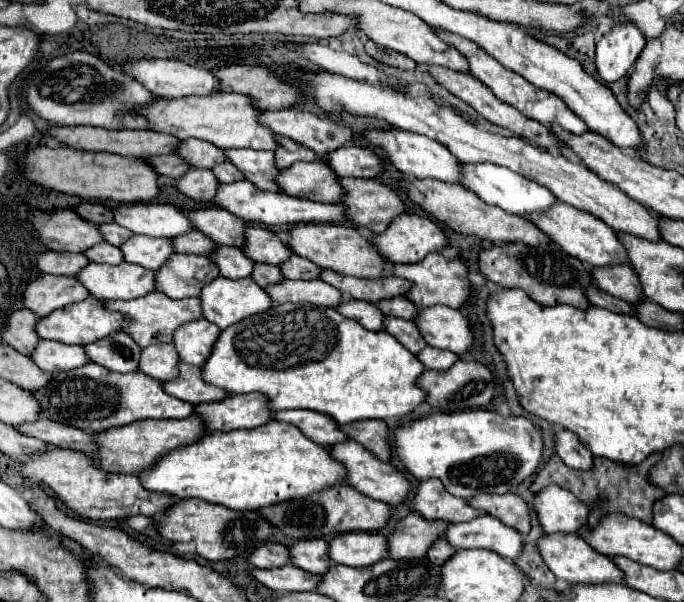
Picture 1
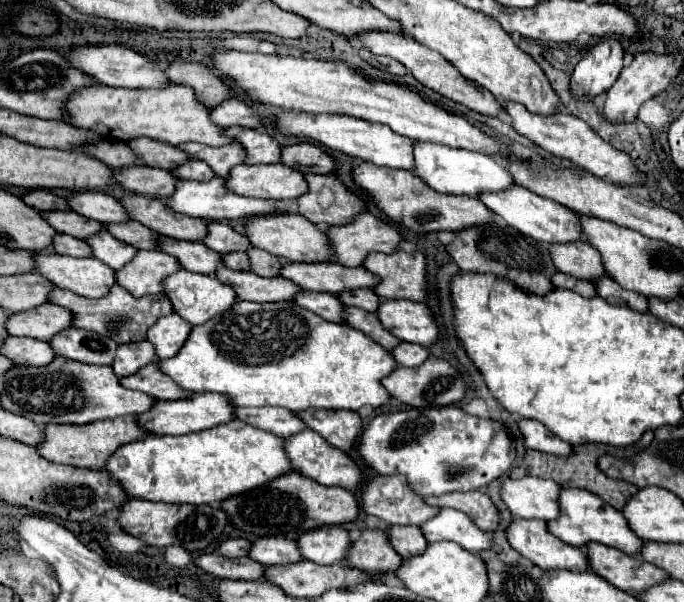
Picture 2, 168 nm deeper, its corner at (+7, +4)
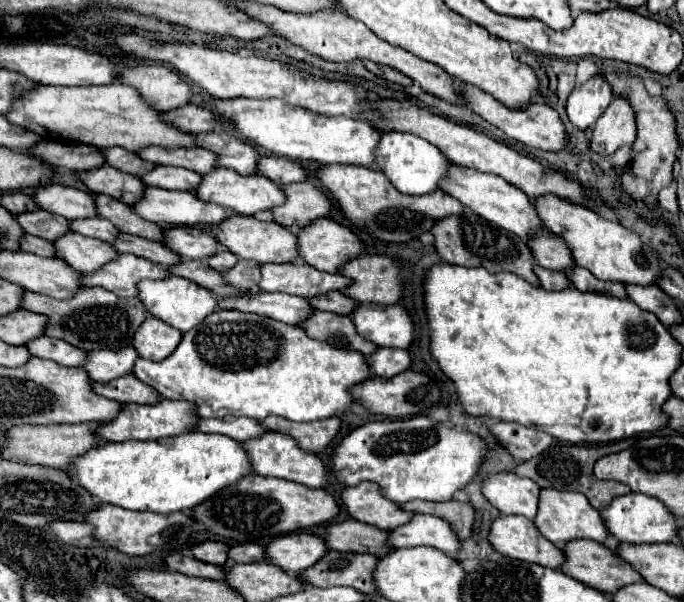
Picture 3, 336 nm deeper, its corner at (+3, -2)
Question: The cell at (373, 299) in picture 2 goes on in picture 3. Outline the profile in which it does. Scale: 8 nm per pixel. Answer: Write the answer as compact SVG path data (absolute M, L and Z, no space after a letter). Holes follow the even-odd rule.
M328 292L326 296L316 296L310 298L310 304L316 310L326 310L326 312L336 312L336 314L352 314L356 310L356 300L342 292Z

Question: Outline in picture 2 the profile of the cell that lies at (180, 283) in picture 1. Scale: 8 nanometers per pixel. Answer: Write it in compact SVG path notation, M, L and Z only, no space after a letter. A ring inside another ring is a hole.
M138 250L138 254L122 266L122 270L116 270L116 284L134 296L162 294L160 282L174 270L180 270L180 266L170 254L162 254L158 250Z

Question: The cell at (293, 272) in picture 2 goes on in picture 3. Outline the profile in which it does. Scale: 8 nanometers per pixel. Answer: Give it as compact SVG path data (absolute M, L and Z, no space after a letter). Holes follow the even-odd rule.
M262 264L262 292L288 292L314 298L332 290L344 290L350 284L352 280L346 276L320 272L308 264Z

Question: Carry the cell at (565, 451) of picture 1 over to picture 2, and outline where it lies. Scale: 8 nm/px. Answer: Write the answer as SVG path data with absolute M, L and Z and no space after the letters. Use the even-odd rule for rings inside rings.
M520 420L520 432L524 438L524 446L548 454L558 454L558 456L568 456L572 446L568 442L562 442L556 434L552 434L546 426L542 426L538 420Z

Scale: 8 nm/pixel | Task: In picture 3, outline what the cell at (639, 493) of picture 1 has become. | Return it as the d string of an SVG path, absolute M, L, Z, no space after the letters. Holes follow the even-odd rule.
M610 442L610 444L604 444L604 446L556 446L552 450L546 450L544 454L532 458L532 460L526 460L526 462L520 462L516 466L516 474L518 476L526 476L530 480L534 480L540 488L556 488L556 490L574 490L574 492L582 492L590 504L598 510L604 510L610 506L610 502L618 496L624 496L630 492L630 488L626 484L620 484L620 482L608 482L608 480L596 480L594 478L594 464L598 458L602 458L604 454L610 454L610 452L620 452L628 448L628 442Z

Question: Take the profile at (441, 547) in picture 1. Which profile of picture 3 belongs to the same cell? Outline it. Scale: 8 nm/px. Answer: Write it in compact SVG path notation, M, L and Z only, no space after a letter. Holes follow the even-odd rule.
M346 520L342 524L330 524L326 530L326 542L330 550L338 552L370 552L378 558L388 556L394 548L390 548L390 532L374 528L370 524L362 524L356 520Z

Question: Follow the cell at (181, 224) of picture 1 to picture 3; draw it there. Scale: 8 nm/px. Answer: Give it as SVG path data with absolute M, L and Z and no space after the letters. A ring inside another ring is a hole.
M48 184L48 186L40 186L32 198L40 204L42 210L60 214L68 220L84 220L98 216L98 208L92 194L78 188Z

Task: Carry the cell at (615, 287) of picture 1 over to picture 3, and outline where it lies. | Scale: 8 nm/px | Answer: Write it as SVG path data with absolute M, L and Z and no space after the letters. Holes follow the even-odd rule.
M546 230L546 232L542 232L542 236L538 236L538 240L530 240L528 244L534 252L534 258L538 260L538 264L542 268L558 270L558 272L576 268L572 250L568 248L568 244L564 242L562 236L556 236L550 230Z

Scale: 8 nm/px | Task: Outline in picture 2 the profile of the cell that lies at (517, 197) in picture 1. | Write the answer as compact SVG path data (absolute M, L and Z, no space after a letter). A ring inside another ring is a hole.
M412 142L412 154L414 154L414 176L422 178L426 186L432 190L440 190L446 194L466 194L466 196L478 196L482 192L496 192L496 190L506 190L510 184L514 184L512 176L508 170L494 160L494 156L480 154L480 152L470 152L470 150L460 150L460 148L450 148L444 144L434 144L434 142Z

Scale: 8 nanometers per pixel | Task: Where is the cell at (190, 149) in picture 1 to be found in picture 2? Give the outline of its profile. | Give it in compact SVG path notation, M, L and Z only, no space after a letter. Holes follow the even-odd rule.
M134 138L128 140L130 150L134 150L134 154L138 154L138 162L152 166L152 168L164 168L164 170L172 170L174 166L180 166L182 162L188 160L188 156L164 142L156 142L150 138Z

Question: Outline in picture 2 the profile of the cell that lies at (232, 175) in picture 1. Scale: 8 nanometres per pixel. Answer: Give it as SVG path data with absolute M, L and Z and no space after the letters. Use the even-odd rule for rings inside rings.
M188 160L182 166L170 170L176 178L180 180L198 180L198 182L208 182L214 178L214 172L210 170L210 166L206 166L206 162L200 160Z

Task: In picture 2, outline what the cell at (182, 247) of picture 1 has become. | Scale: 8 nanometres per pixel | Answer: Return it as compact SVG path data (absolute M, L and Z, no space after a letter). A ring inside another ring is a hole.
M136 220L130 222L116 222L116 224L106 224L106 230L120 242L126 242L138 250L156 250L156 238L158 234L148 230L146 226L138 224Z

